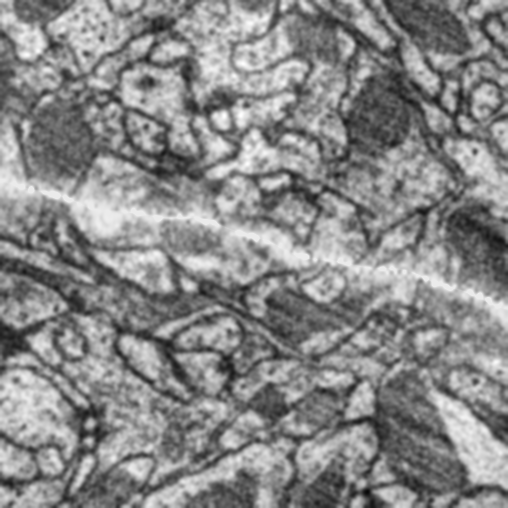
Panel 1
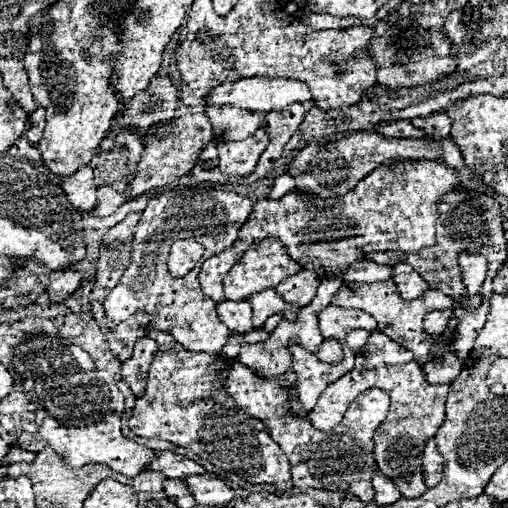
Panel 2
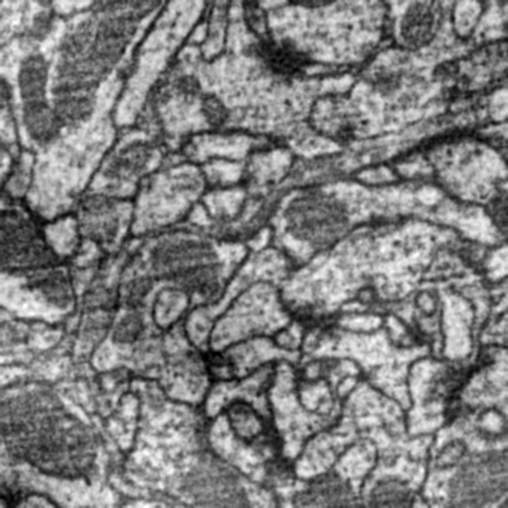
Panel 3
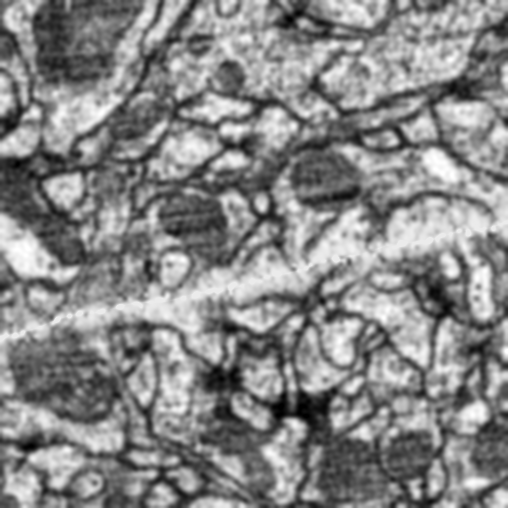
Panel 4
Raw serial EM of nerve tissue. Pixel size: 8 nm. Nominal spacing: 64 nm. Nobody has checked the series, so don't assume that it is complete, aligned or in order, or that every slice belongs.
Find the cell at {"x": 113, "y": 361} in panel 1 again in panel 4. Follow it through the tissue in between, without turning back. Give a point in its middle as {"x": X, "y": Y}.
{"x": 257, "y": 54}

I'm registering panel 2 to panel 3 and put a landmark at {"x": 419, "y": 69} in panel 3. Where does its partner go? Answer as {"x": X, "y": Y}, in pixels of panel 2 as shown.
{"x": 433, "y": 20}

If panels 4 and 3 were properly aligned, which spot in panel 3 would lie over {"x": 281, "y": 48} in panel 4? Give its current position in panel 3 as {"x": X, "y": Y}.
{"x": 268, "y": 86}

